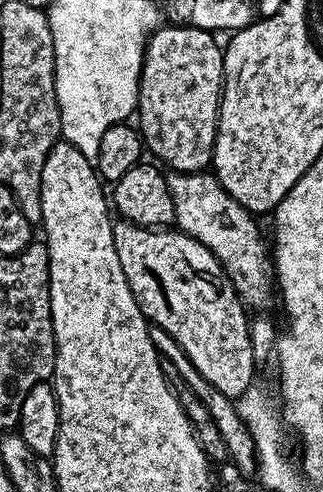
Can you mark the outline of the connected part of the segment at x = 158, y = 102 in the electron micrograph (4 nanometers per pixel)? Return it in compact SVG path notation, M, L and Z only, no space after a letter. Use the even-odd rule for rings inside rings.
M178 23L168 26L168 29L156 29L147 41L143 70L139 76L137 128L146 152L150 156L152 153L156 162L177 173L202 173L212 164L215 151L215 134L219 127L219 99L223 95L223 49L215 42L214 32L192 29L189 25Z

